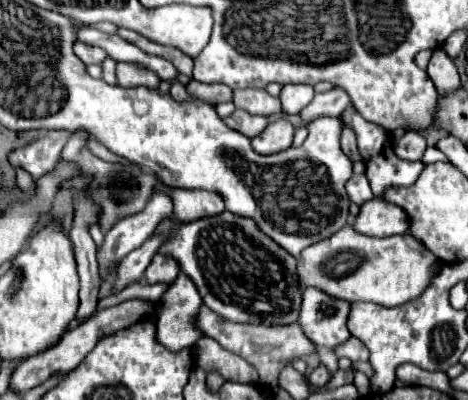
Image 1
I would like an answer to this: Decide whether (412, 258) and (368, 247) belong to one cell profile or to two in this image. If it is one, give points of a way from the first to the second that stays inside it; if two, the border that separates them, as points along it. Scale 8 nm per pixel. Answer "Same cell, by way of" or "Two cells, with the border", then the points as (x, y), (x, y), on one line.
Same cell, by way of (387, 267)

